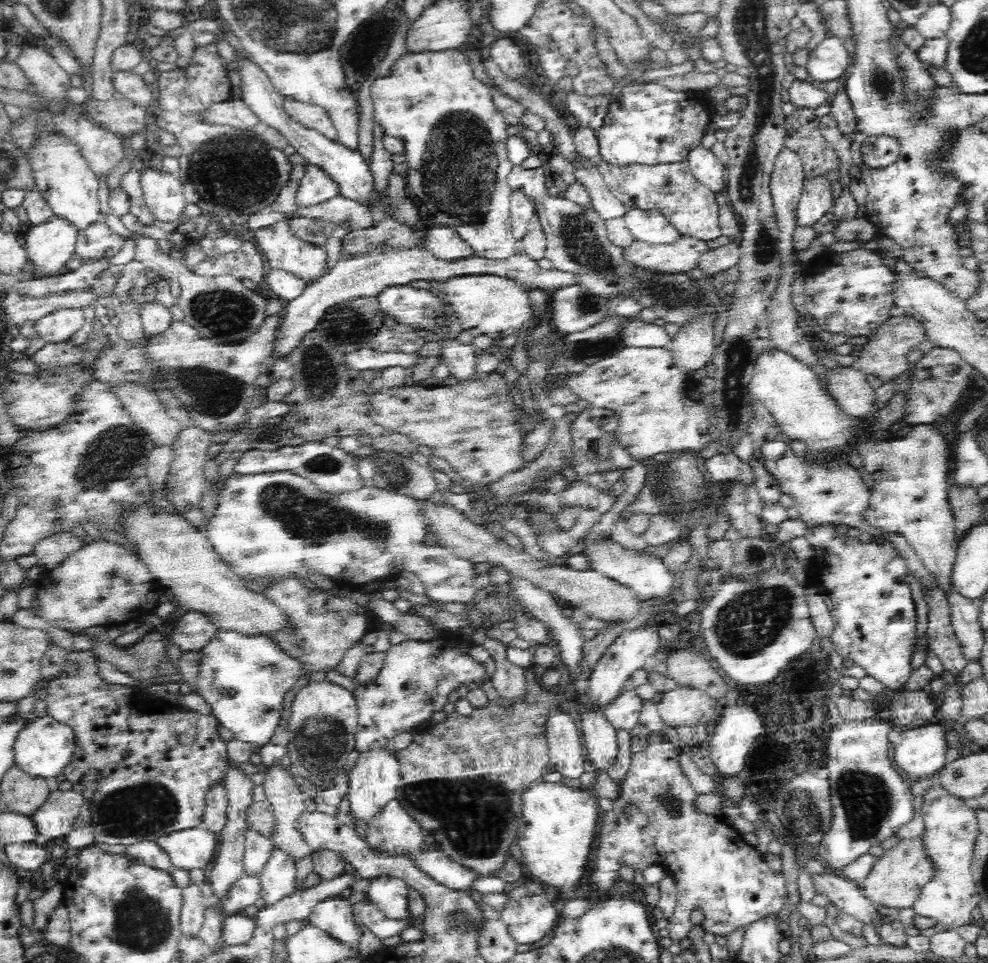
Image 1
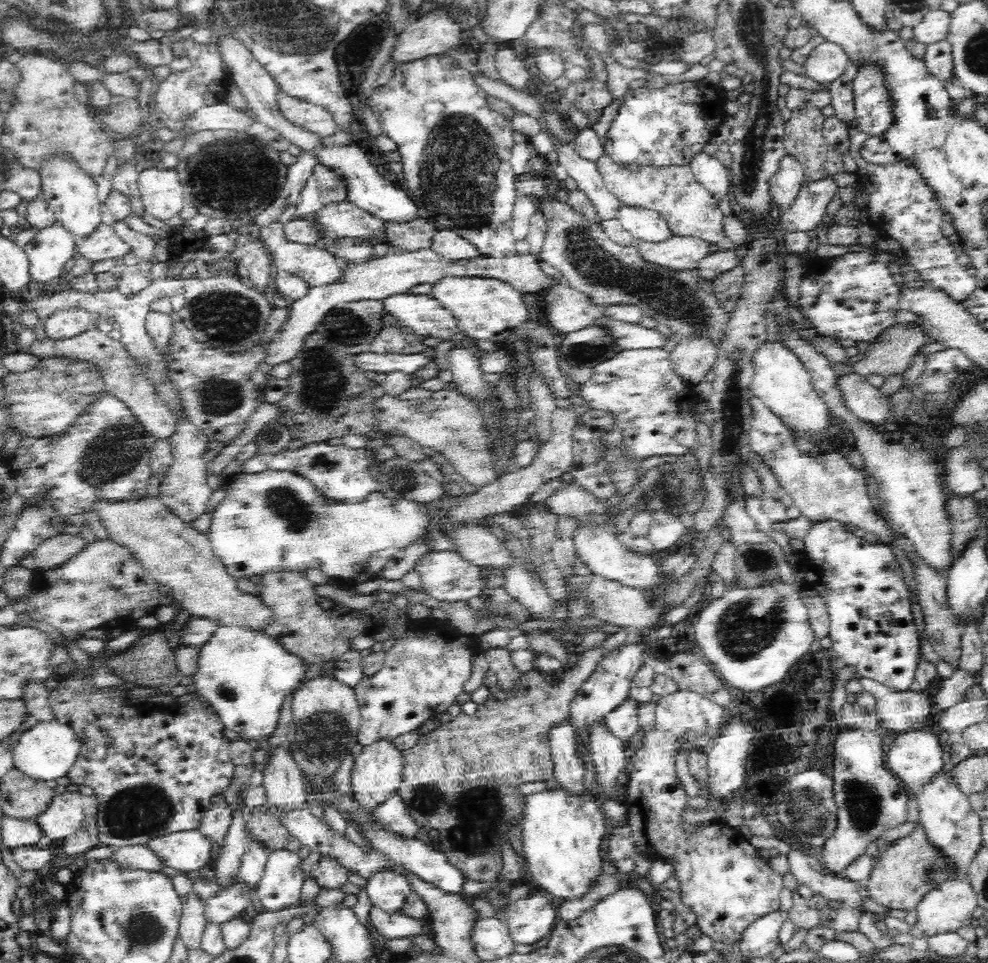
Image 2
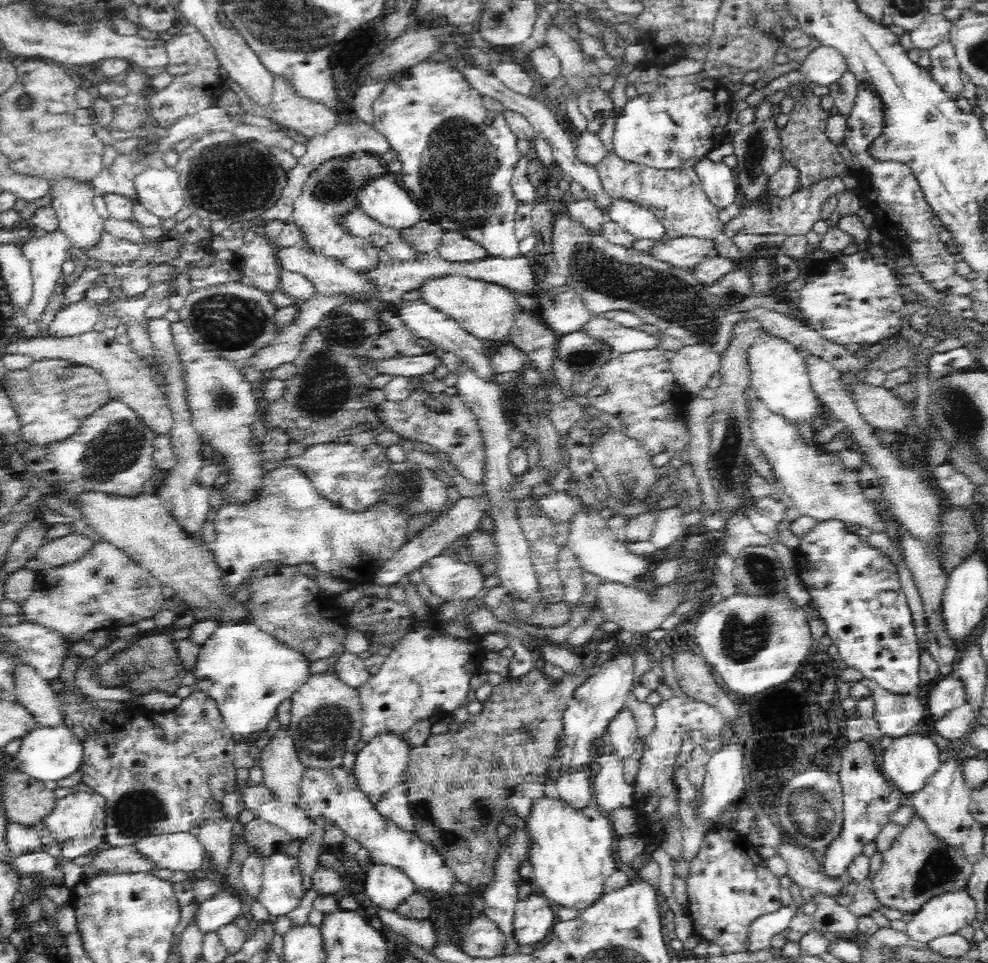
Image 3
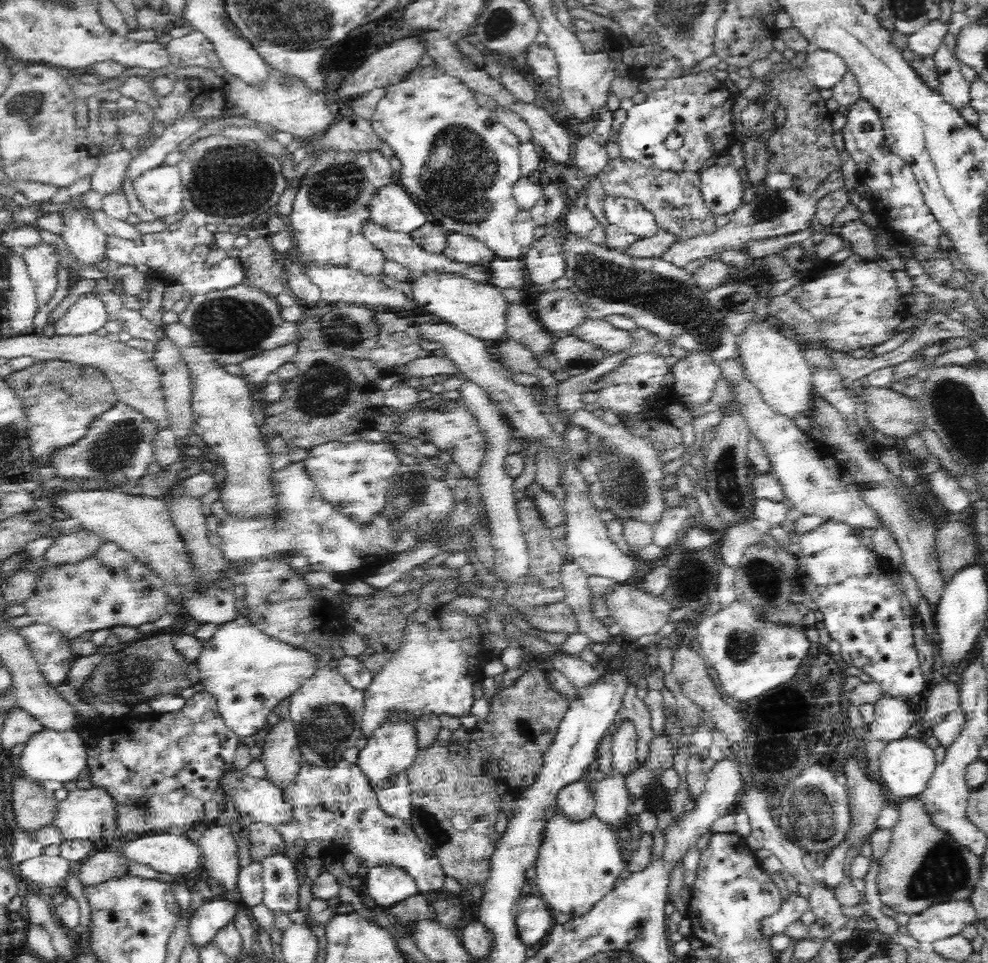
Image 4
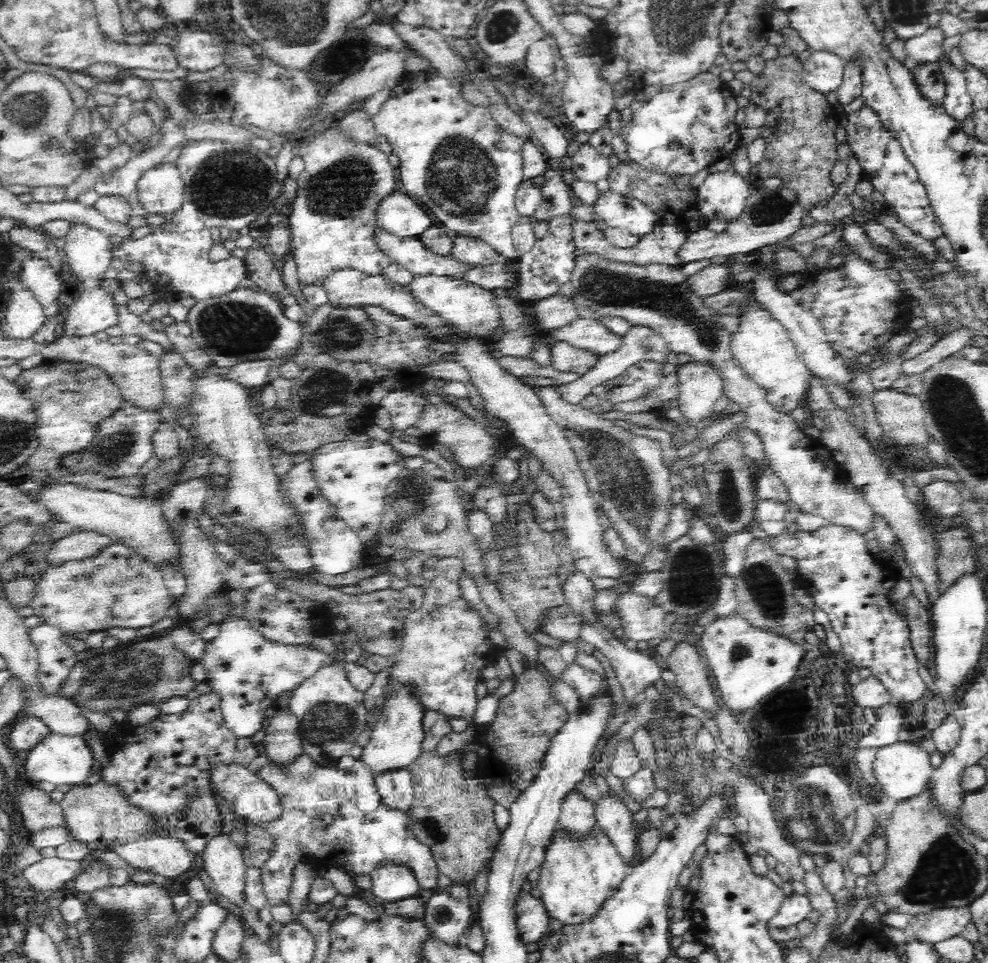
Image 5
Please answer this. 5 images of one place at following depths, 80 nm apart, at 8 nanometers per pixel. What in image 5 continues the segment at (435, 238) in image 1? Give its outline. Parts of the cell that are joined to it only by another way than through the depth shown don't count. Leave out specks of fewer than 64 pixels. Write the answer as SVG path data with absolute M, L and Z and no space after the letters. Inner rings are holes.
M455 236L452 257L460 262L474 266L509 264L511 260L500 254L490 244L476 237Z

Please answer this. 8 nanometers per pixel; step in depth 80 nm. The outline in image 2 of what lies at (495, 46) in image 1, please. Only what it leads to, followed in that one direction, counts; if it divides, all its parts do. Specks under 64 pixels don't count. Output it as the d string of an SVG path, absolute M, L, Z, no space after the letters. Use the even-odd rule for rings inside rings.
M506 43L500 44L493 57L499 78L502 78L507 86L515 90L528 92L530 74L526 70L526 64L522 64L522 60L518 60L516 52L506 48L506 46L508 46Z

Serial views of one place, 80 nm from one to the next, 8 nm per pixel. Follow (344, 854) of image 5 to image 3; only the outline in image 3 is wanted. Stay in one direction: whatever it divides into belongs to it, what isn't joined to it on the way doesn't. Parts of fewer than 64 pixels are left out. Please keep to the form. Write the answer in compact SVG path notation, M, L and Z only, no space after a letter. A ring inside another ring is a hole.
M344 766L332 770L305 767L298 786L298 800L294 804L312 824L316 820L334 822L334 826L344 834L344 840L350 838L368 852L371 865L386 864L400 868L412 879L417 890L450 892L451 884L456 881L436 849L424 843L415 832L407 832L396 822L387 820L376 809L377 804L361 790L354 769L346 770ZM276 853L262 861L263 884L259 902L273 917L296 910L304 896L299 859Z

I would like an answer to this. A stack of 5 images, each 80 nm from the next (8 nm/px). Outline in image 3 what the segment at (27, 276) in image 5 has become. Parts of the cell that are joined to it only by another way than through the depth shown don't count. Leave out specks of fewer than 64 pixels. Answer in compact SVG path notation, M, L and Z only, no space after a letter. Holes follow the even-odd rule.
M60 230L36 237L21 247L31 264L33 279L33 298L26 316L29 322L41 318L50 296L57 288L57 281L67 272L70 263L67 251L70 247L69 240Z

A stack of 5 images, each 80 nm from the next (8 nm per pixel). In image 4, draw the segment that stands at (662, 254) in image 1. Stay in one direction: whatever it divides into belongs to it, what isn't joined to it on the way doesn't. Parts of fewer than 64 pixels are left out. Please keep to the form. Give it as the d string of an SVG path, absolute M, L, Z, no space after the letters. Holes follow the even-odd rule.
M842 167L835 168L818 192L810 196L802 196L794 188L783 188L775 191L760 189L754 198L737 208L736 214L728 224L714 229L712 232L697 234L692 238L680 239L666 254L664 260L671 262L678 268L684 268L689 262L695 260L709 260L714 254L722 254L728 250L743 252L750 242L762 242L770 238L788 236L811 226L817 202L829 192L841 189L844 186L844 172Z

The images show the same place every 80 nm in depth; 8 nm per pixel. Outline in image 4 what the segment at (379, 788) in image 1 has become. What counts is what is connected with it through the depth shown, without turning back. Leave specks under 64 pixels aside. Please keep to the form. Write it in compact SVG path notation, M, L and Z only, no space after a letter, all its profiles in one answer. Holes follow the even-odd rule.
M402 709L391 710L382 724L376 727L376 730L369 736L364 748L359 750L359 758L356 764L368 776L375 791L384 788L384 783L390 776L405 772L414 764L418 751L421 749L418 745L416 720L417 718L414 715L402 711Z

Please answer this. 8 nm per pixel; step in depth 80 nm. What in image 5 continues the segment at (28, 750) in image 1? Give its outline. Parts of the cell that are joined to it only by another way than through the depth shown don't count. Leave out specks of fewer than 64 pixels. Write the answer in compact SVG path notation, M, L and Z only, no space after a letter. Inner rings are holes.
M50 734L36 748L28 752L24 771L31 782L49 782L54 785L80 787L88 782L94 768L94 754L81 736L62 736Z

